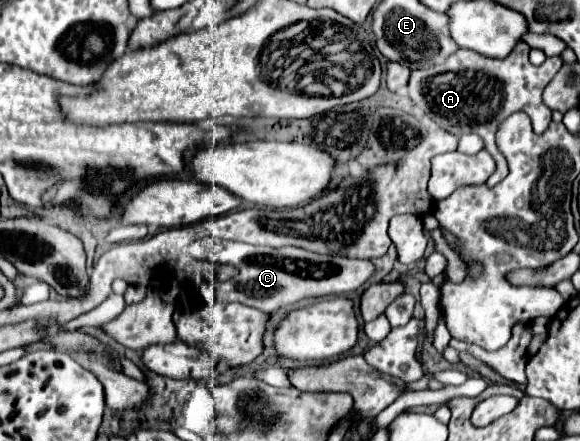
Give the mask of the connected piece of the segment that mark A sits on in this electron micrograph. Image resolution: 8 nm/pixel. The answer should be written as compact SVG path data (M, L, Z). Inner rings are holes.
M519 42L507 58L489 58L479 52L459 50L445 66L415 70L409 80L409 96L447 132L457 136L473 132L485 140L485 148L497 162L497 170L487 180L487 186L493 188L507 176L507 160L495 144L499 124L513 112L525 112L533 122L533 132L545 132L551 124L552 111L541 102L541 94L561 66L561 56L551 56L543 62L543 66L533 66L529 62L529 44L525 42Z

